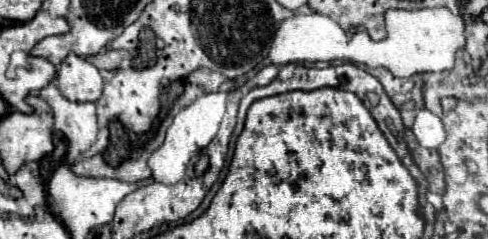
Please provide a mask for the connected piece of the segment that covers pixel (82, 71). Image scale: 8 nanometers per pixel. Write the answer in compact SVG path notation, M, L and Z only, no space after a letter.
M71 54L57 68L57 86L71 102L97 102L103 90L103 78L85 58Z

